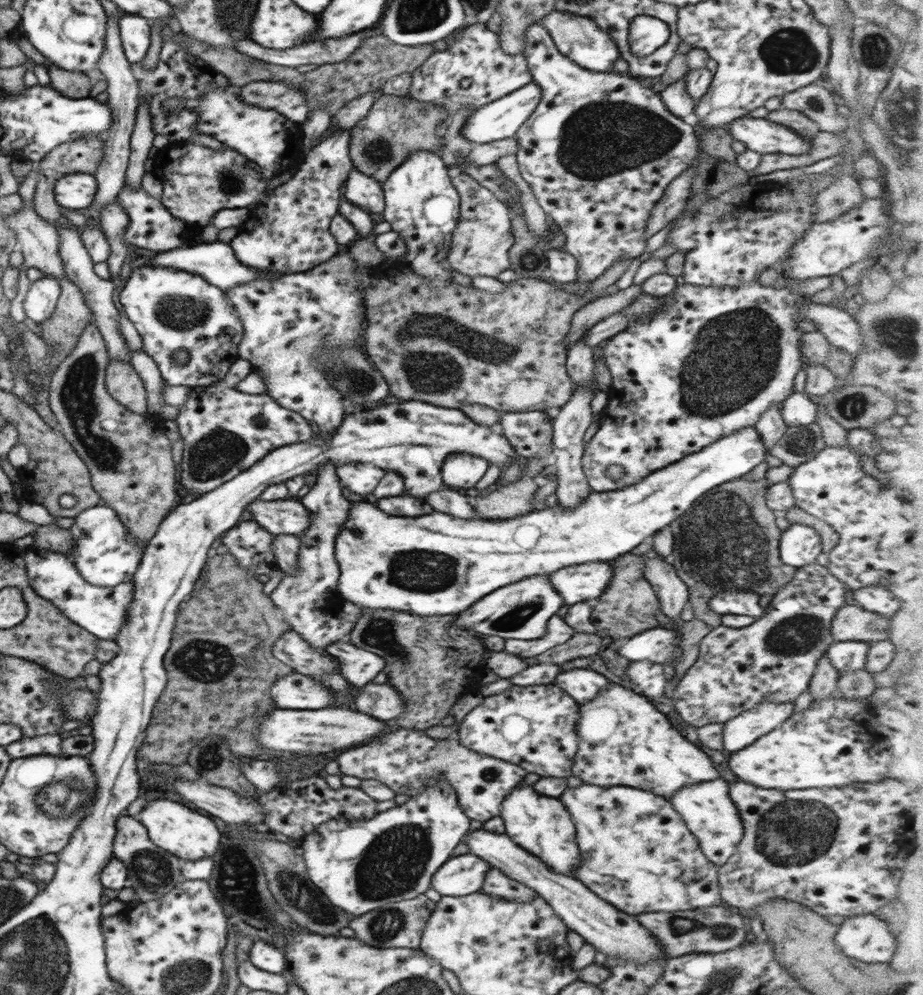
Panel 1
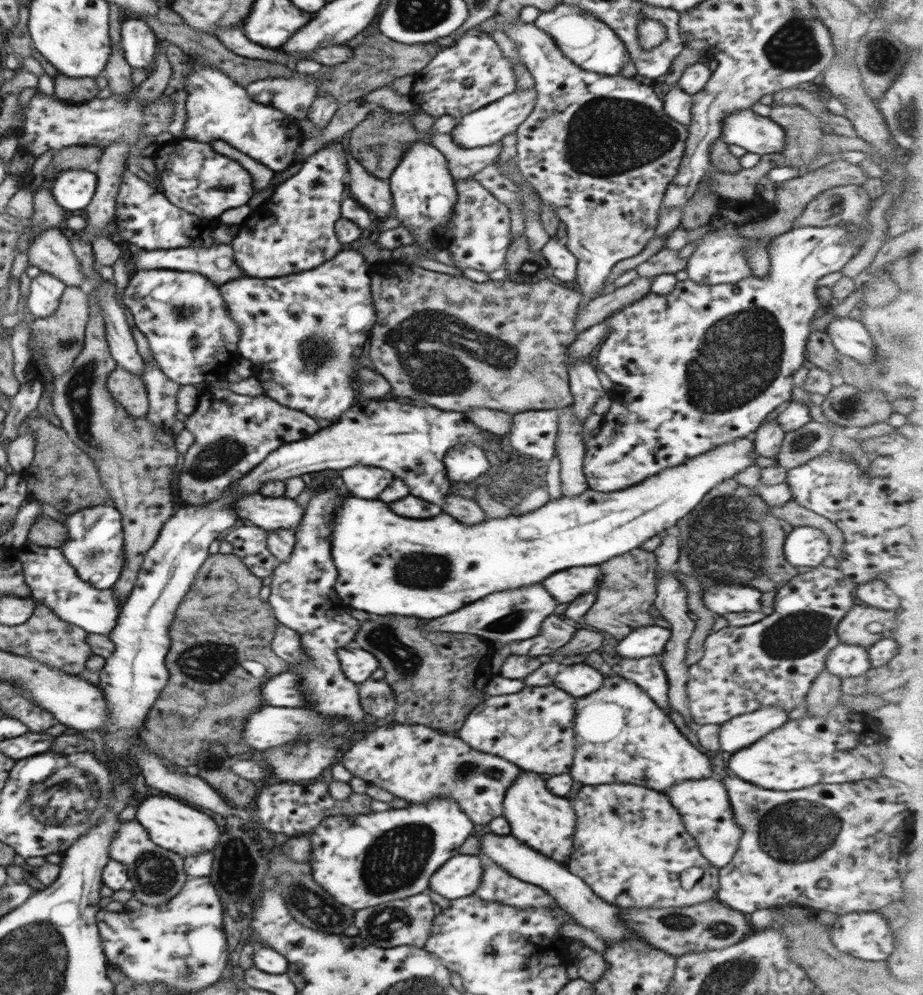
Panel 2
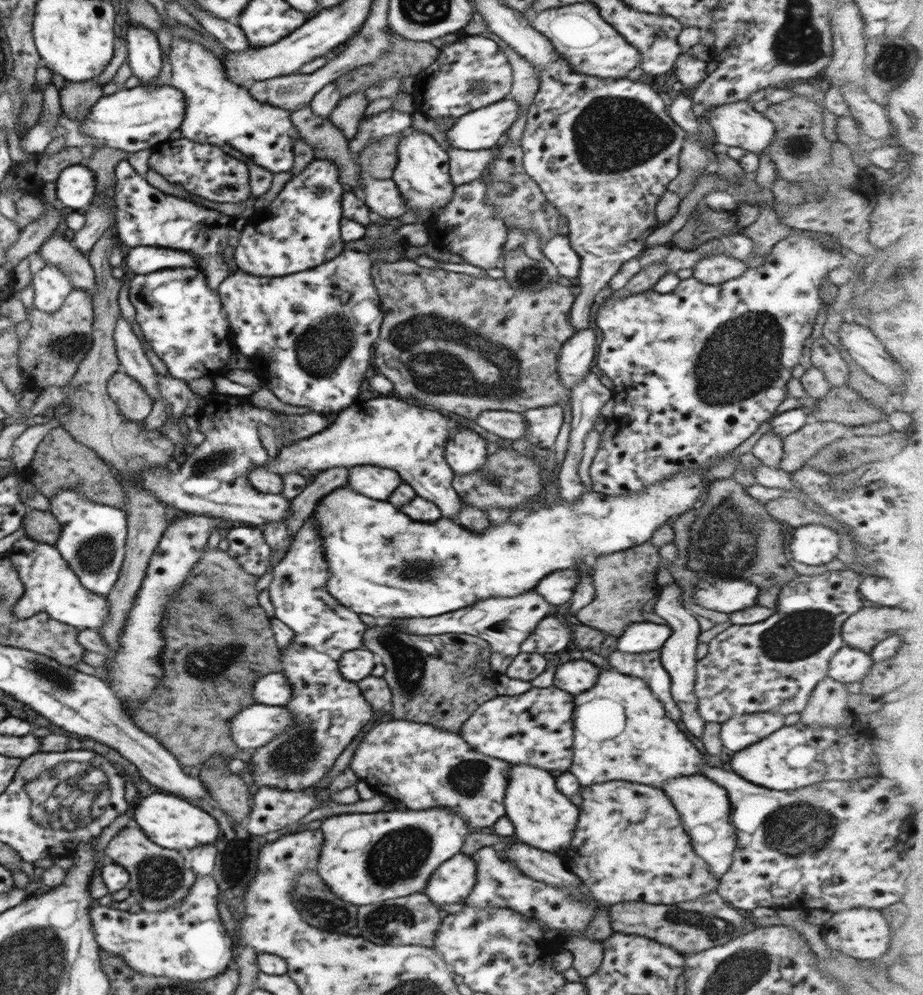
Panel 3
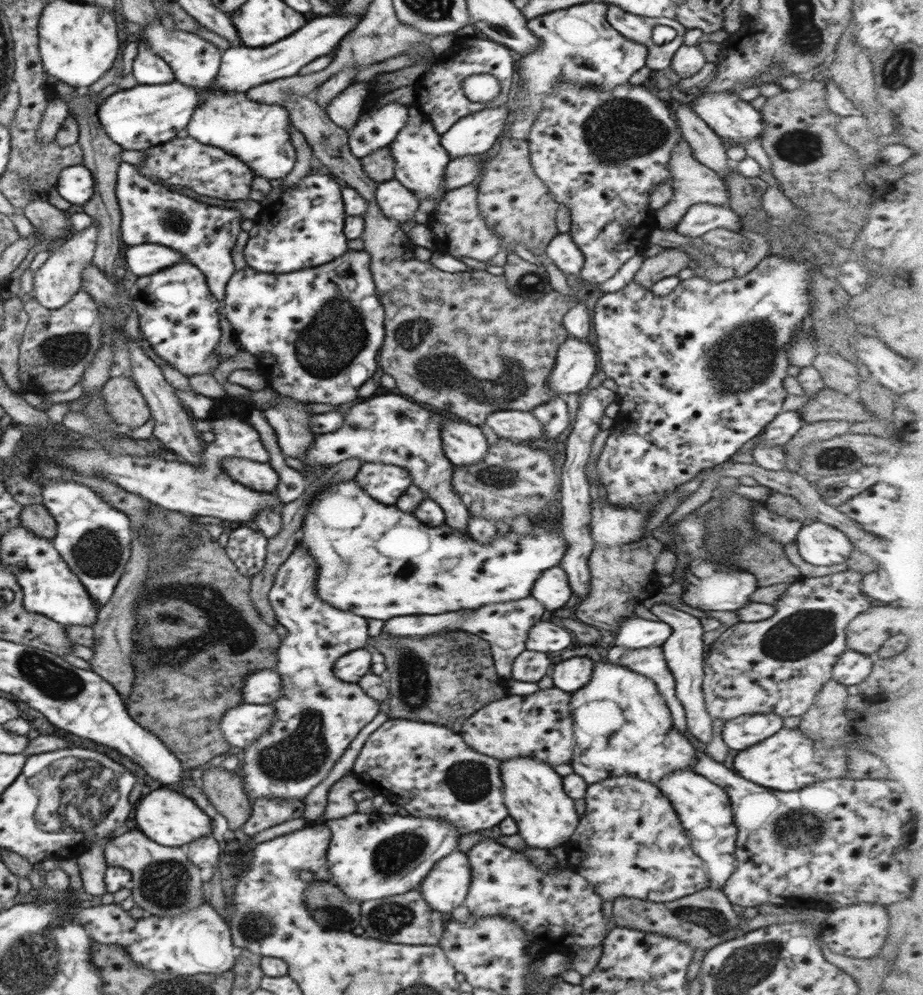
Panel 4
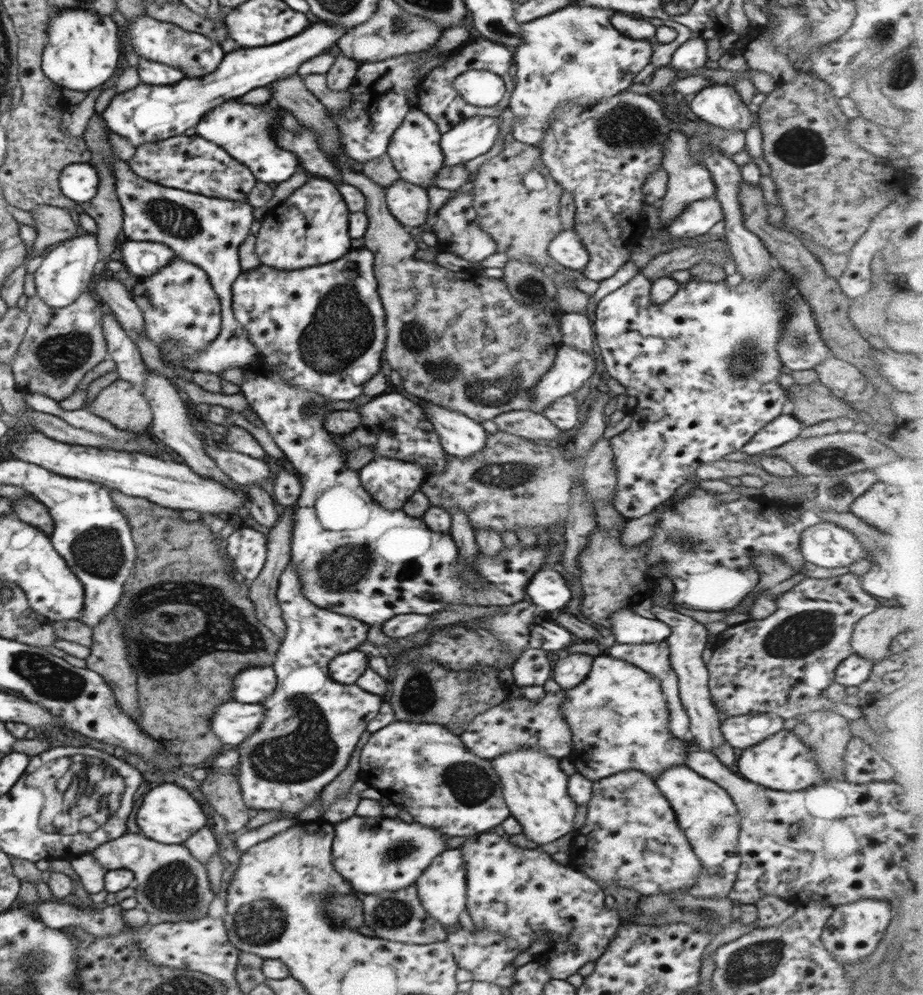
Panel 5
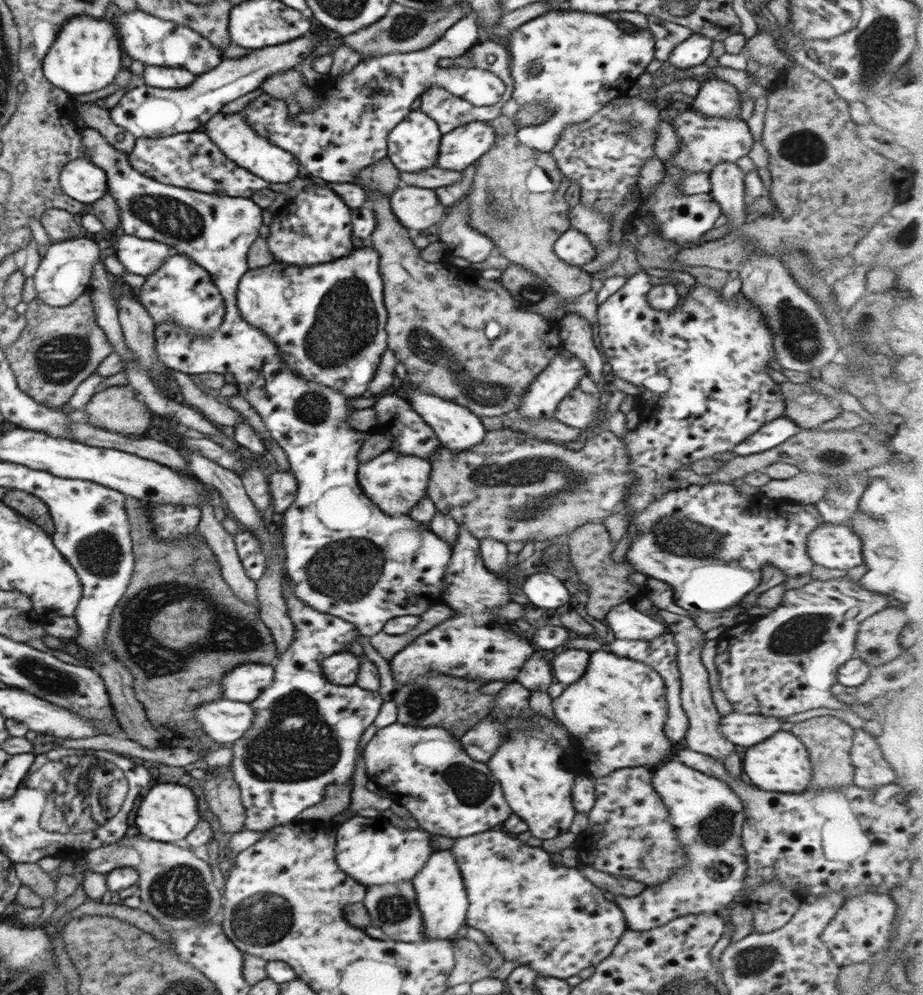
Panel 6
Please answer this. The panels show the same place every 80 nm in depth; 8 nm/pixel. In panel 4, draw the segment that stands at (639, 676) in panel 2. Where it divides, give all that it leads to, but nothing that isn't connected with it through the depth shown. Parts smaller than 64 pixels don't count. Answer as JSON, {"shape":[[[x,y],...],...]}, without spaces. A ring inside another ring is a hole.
{"shape":[[[612,646],[605,651],[609,662],[620,664],[647,676],[654,681],[658,692],[663,696],[671,713],[674,728],[677,732],[686,732],[686,716],[684,707],[675,695],[675,678],[670,672],[661,646],[650,646],[648,648],[624,648]]]}

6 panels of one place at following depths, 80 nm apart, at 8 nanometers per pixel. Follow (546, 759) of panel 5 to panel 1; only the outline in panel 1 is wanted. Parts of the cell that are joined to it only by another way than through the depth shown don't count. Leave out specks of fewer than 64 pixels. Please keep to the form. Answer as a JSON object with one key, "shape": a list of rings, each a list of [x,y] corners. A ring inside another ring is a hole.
{"shape":[[[524,782],[516,786],[516,790],[506,796],[501,802],[502,812],[499,817],[503,820],[505,830],[512,842],[538,857],[558,874],[576,875],[579,868],[580,850],[576,844],[576,829],[571,814],[562,806],[560,799],[540,796],[534,792],[534,785],[524,786]]]}

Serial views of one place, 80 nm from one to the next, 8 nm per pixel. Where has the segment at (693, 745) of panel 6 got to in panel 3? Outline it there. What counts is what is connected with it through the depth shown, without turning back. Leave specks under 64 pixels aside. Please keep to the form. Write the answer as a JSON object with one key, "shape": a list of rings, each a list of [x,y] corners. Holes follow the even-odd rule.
{"shape":[[[674,582],[661,587],[659,598],[654,605],[653,612],[666,620],[671,628],[671,635],[661,648],[661,663],[671,678],[671,695],[682,713],[682,721],[692,735],[702,738],[706,721],[698,713],[698,699],[694,694],[694,685],[696,680],[696,647],[699,640],[700,628],[697,616],[686,610],[682,605],[681,588]]]}

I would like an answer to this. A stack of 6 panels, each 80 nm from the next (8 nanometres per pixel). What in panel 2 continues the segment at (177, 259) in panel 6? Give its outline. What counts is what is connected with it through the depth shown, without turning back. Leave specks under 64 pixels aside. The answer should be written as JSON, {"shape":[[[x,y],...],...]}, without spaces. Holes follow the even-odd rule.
{"shape":[[[169,269],[140,270],[131,275],[127,285],[124,305],[128,308],[132,326],[146,336],[152,358],[160,371],[170,380],[182,385],[196,385],[198,382],[214,385],[224,370],[239,358],[240,327],[227,312],[218,286],[206,276],[196,272]]]}

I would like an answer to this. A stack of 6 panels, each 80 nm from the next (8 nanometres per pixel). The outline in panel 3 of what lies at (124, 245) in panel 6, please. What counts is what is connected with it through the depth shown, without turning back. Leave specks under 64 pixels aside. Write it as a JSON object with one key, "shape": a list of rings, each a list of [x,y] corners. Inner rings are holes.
{"shape":[[[138,246],[126,249],[123,267],[136,275],[146,275],[170,268],[198,269],[198,258],[190,252]]]}

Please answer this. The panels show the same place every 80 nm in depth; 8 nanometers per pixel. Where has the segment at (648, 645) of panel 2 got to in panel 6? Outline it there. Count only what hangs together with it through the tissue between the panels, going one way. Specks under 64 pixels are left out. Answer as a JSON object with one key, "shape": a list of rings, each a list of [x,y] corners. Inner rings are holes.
{"shape":[[[627,601],[610,609],[604,622],[615,638],[622,640],[652,640],[667,632],[667,626],[640,613],[634,601]]]}

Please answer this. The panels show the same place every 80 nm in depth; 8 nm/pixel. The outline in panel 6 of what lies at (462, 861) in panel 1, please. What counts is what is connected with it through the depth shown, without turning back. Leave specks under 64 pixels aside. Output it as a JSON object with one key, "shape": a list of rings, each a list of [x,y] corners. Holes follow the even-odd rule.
{"shape":[[[450,849],[432,854],[411,882],[414,885],[417,905],[425,924],[426,941],[432,939],[452,941],[463,935],[469,902],[462,873]]]}

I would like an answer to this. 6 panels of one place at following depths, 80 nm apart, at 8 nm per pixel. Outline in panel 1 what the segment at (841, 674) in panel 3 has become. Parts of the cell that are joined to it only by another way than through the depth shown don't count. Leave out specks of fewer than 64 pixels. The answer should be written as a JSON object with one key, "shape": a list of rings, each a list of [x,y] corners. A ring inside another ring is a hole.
{"shape":[[[834,641],[825,652],[838,672],[864,669],[871,644],[862,641]]]}

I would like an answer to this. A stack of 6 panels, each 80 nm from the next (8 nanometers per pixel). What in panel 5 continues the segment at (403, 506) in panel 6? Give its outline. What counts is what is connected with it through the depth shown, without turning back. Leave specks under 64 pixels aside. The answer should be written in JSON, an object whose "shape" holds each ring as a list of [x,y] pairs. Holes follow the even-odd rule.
{"shape":[[[382,457],[372,459],[357,473],[371,497],[389,511],[402,510],[406,500],[426,479],[417,464]]]}

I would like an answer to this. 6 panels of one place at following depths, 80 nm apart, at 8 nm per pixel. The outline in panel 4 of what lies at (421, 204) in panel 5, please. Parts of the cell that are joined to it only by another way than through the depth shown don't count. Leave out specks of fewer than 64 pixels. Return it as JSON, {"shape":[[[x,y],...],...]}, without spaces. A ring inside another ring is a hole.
{"shape":[[[395,178],[377,183],[375,201],[382,214],[398,224],[412,220],[420,204],[418,198],[409,188],[400,184]]]}

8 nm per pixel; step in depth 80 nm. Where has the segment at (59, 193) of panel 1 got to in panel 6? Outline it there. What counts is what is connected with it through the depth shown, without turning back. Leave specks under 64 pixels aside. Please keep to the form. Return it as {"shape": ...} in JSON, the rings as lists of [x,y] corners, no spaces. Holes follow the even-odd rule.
{"shape":[[[86,158],[71,160],[59,176],[61,189],[84,204],[96,202],[107,190],[106,173]]]}

